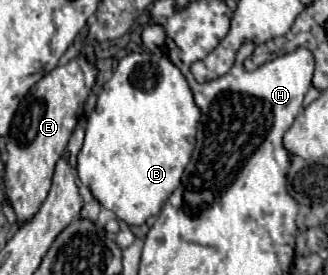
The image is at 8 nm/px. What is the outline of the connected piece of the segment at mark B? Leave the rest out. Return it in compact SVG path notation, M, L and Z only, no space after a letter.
M153 52L127 54L119 60L113 78L103 86L97 104L87 118L85 142L77 154L77 176L95 200L115 212L119 220L129 226L145 224L147 218L157 216L163 202L179 186L179 178L195 148L195 126L199 122L199 108L195 108L191 88L179 68L165 56Z

